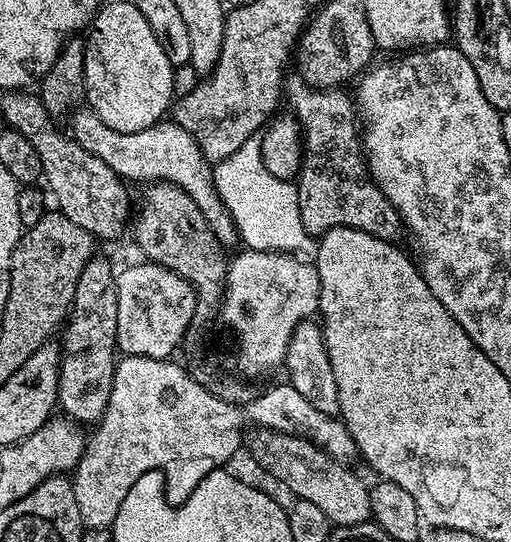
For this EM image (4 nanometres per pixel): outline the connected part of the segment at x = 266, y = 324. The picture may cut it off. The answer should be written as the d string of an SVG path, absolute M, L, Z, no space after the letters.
M247 249L241 252L241 255L231 256L222 302L227 307L244 307L244 315L248 315L244 339L252 343L252 351L260 351L260 355L276 355L276 343L290 345L294 329L298 329L300 323L311 320L319 312L318 273L311 262L295 255Z

